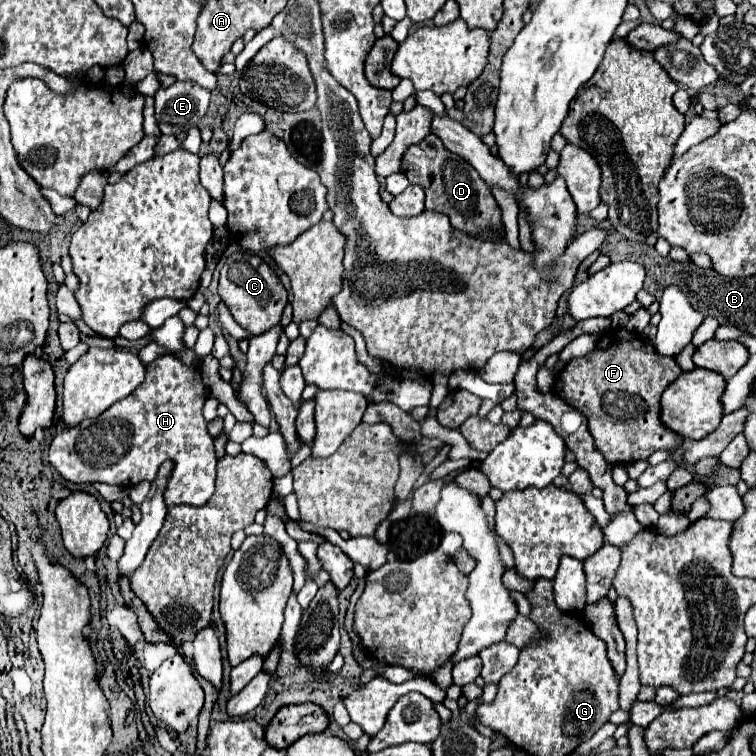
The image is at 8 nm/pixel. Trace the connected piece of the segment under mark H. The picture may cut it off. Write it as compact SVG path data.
M171 354L157 358L153 364L145 368L145 382L127 398L119 400L111 408L107 408L97 418L87 418L79 426L59 432L49 446L49 462L51 466L69 482L105 482L121 488L137 486L147 480L153 482L159 474L159 468L165 460L173 462L173 470L167 480L167 488L163 492L163 500L167 506L175 504L191 504L201 506L213 496L215 488L215 446L213 438L207 432L207 422L201 414L203 404L207 400L207 390L201 380L201 372L197 366L185 366Z

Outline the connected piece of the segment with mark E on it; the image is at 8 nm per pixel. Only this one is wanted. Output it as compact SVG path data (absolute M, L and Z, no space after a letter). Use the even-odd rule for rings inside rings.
M173 82L169 88L159 88L155 92L155 118L161 134L179 134L187 132L193 126L199 126L201 118L209 108L209 90L193 82Z

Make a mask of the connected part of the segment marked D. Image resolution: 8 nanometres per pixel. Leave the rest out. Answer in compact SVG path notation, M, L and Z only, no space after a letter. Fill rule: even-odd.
M429 134L417 146L405 152L401 162L401 172L407 176L411 184L419 184L425 190L425 210L447 214L451 224L465 234L481 234L485 230L503 228L501 210L489 190L489 186L477 176L471 164L465 164L461 156L453 156L453 152L445 152L441 140Z

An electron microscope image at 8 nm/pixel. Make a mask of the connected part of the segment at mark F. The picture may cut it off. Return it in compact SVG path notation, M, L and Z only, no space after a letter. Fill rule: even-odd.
M617 328L617 330L607 330L599 336L599 342L593 352L573 358L567 362L565 370L557 376L555 380L555 394L565 400L571 408L579 410L581 414L587 416L587 428L589 434L595 440L595 448L603 454L607 464L629 464L635 460L645 460L649 458L655 450L675 450L679 442L683 442L675 432L669 432L661 420L659 420L659 398L663 390L681 376L681 368L675 362L675 358L667 358L657 354L653 344L643 342L641 336L629 336L627 330Z

